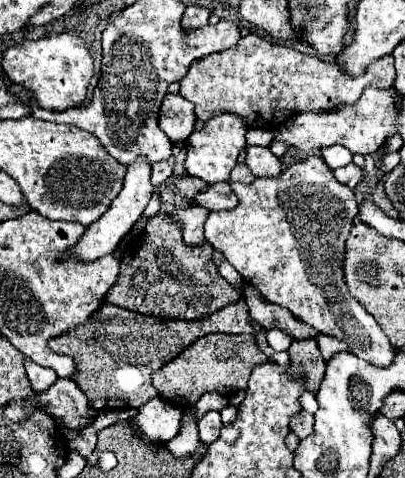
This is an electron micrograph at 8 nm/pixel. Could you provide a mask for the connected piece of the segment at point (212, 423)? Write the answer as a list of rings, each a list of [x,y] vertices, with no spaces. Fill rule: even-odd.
[[[208,412],[200,422],[198,422],[198,430],[200,430],[200,440],[204,444],[210,444],[214,442],[218,436],[220,436],[220,428],[222,428],[222,422],[220,422],[220,412]]]

